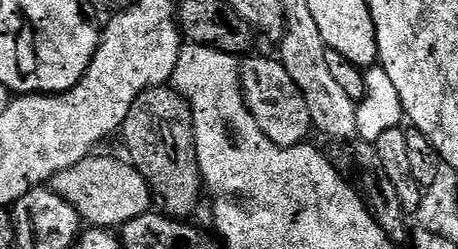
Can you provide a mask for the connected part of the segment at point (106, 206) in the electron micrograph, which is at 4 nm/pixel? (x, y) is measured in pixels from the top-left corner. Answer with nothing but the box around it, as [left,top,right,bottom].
[50,154,124,230]

